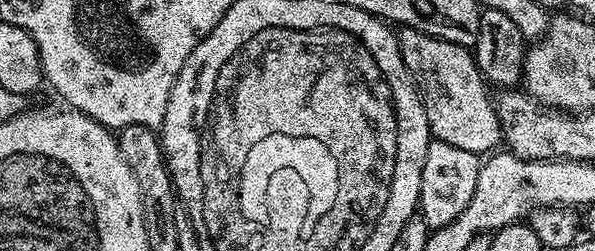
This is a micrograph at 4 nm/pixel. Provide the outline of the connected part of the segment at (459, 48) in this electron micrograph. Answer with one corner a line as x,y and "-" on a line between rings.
403,28
397,34
405,68
415,81
419,99
423,101
432,139
454,144
467,152
484,155
494,151
502,141
502,126
496,115
486,79
468,47
429,36
420,30

